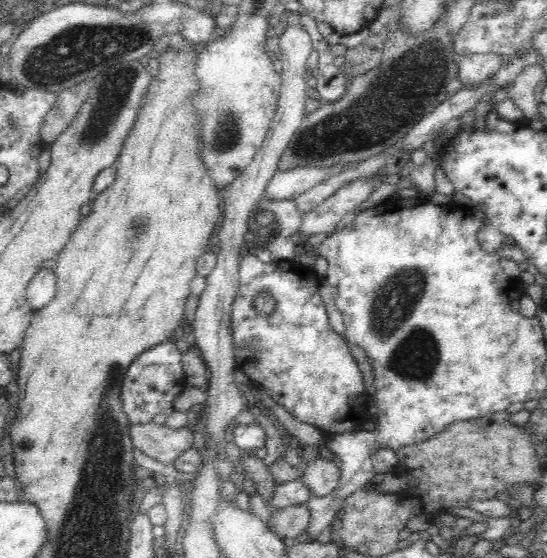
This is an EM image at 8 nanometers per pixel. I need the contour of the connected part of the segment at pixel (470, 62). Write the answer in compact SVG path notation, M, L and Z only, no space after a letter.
M472 54L461 57L457 63L457 77L463 82L463 86L472 86L486 82L490 76L498 72L503 62L496 54Z

